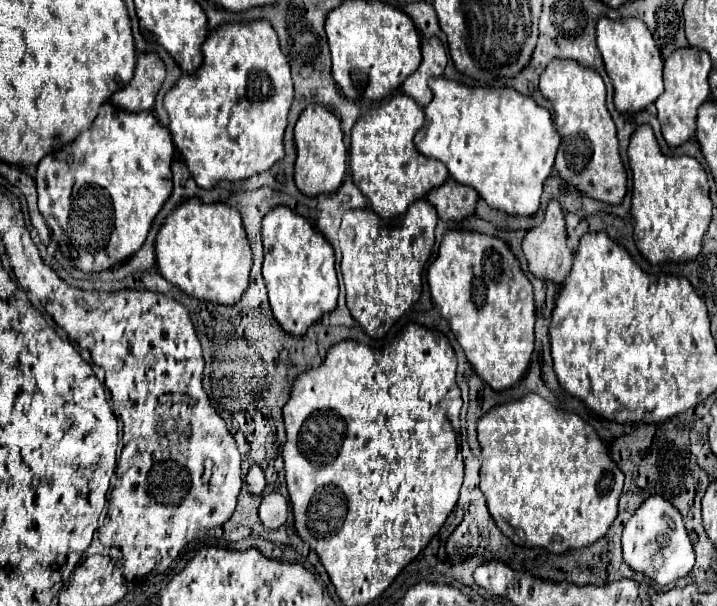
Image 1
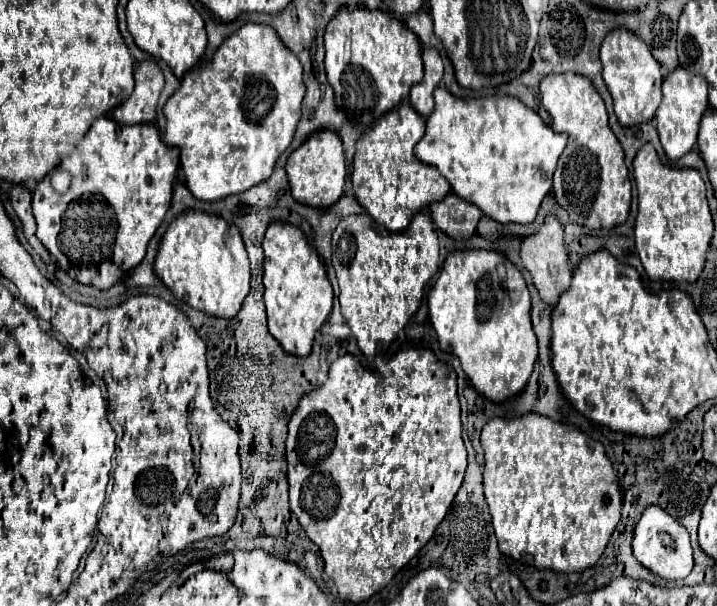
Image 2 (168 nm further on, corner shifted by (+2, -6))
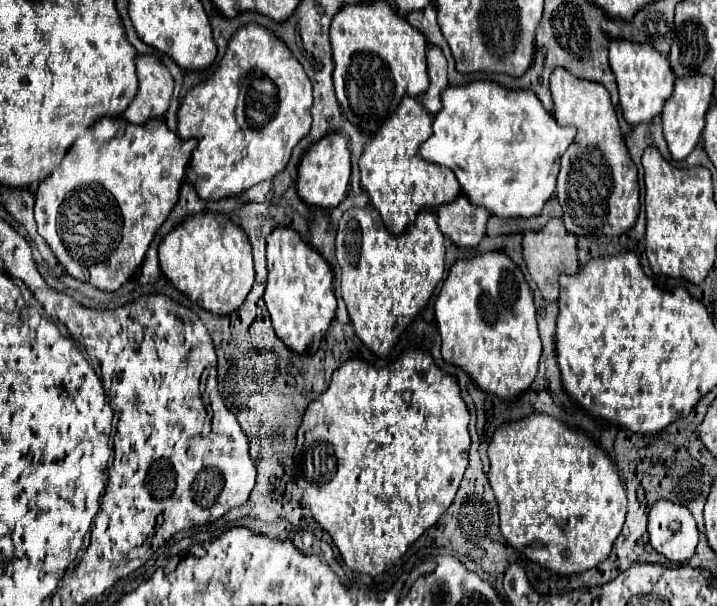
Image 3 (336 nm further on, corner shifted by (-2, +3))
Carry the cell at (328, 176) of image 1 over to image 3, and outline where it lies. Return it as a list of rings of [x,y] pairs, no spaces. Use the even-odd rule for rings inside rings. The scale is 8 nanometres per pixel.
[[[328,133],[316,141],[302,157],[298,169],[298,195],[306,205],[322,209],[336,207],[346,195],[350,185],[350,149],[348,139],[342,133]]]

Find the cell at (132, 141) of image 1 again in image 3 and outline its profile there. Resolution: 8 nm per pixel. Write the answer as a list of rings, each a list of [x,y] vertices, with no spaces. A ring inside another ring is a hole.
[[[108,117],[108,119],[100,119],[90,131],[86,131],[84,135],[80,135],[76,139],[76,143],[68,149],[66,157],[56,167],[56,171],[52,173],[52,177],[48,177],[46,181],[40,183],[40,187],[36,191],[36,205],[34,205],[38,233],[44,237],[44,241],[48,243],[48,247],[52,249],[52,253],[56,255],[58,263],[66,269],[66,273],[70,277],[74,277],[78,281],[92,283],[100,291],[116,291],[116,289],[120,289],[138,271],[138,267],[142,265],[144,255],[148,251],[148,245],[154,239],[154,233],[168,219],[168,215],[172,213],[174,205],[178,203],[178,191],[180,191],[180,185],[182,185],[182,179],[184,179],[184,171],[186,171],[186,165],[190,161],[190,155],[192,155],[194,147],[196,147],[196,141],[194,139],[188,139],[188,141],[180,139],[174,131],[170,131],[166,127],[166,123],[162,119],[148,121],[146,125],[130,125],[124,117],[116,117],[116,119],[110,119]]]

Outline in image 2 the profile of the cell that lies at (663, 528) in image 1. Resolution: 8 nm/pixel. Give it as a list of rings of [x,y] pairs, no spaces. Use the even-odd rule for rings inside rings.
[[[656,504],[648,506],[640,522],[636,524],[632,554],[644,568],[648,568],[654,576],[660,576],[664,580],[684,580],[692,572],[692,546],[688,530]]]

